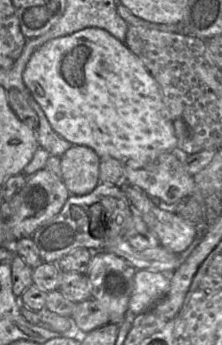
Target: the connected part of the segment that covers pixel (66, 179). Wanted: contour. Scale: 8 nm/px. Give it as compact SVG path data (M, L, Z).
M72 146L61 156L62 180L71 195L86 195L97 187L100 160L87 146Z

